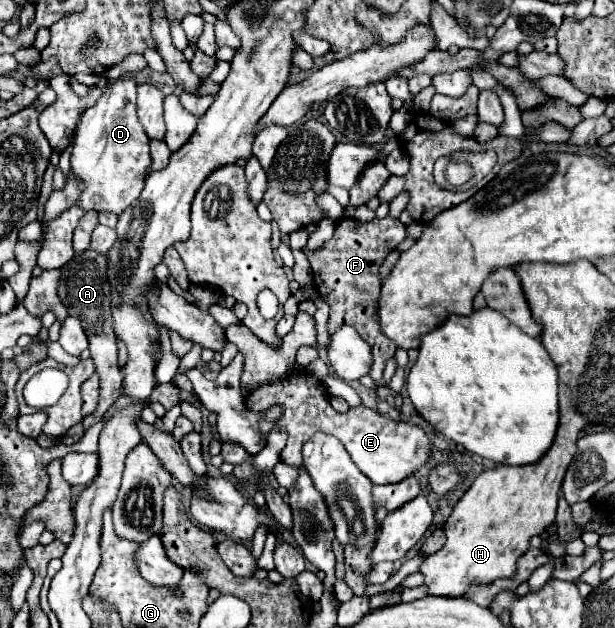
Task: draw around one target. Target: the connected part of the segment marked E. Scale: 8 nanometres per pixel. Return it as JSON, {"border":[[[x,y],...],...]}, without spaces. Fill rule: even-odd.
{"border":[[[308,371],[304,375],[288,375],[282,381],[268,383],[252,391],[246,399],[246,407],[254,413],[268,411],[270,407],[280,407],[282,417],[276,419],[272,425],[260,425],[260,429],[268,435],[274,427],[286,427],[288,429],[288,445],[282,451],[282,461],[286,465],[298,467],[302,463],[302,445],[316,433],[324,431],[330,435],[336,435],[346,451],[350,453],[356,467],[374,483],[374,485],[390,485],[400,483],[406,477],[412,477],[416,471],[420,471],[428,457],[432,455],[432,443],[426,437],[424,429],[406,421],[396,421],[386,415],[380,415],[374,409],[368,409],[364,405],[358,405],[356,411],[338,413],[328,403],[328,393],[322,387],[322,383],[312,377]]]}

